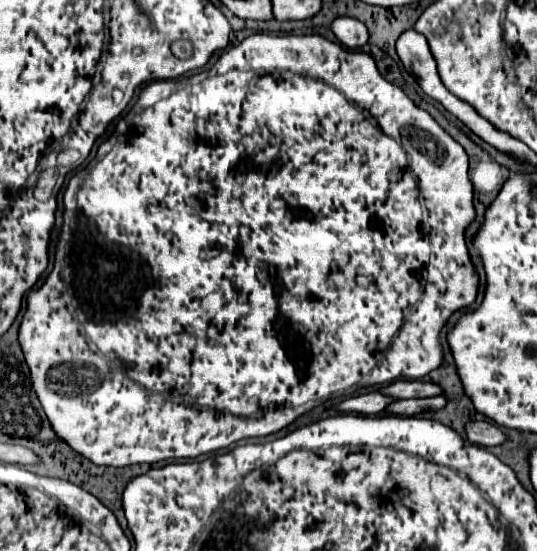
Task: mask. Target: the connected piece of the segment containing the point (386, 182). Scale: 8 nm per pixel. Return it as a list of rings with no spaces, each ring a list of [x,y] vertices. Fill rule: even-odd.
[[[256,33],[246,37],[240,45],[224,51],[220,55],[220,59],[210,67],[210,71],[202,71],[196,73],[192,77],[182,77],[178,81],[156,81],[152,85],[146,85],[150,89],[158,89],[158,99],[150,105],[146,105],[140,113],[136,113],[128,125],[128,131],[124,135],[118,137],[118,143],[112,147],[112,151],[106,153],[106,157],[102,161],[96,163],[94,169],[90,169],[90,173],[86,175],[86,171],[78,171],[70,177],[66,189],[64,189],[64,217],[70,219],[78,213],[84,221],[80,221],[80,229],[76,231],[76,237],[72,239],[72,253],[70,253],[70,273],[72,273],[72,283],[64,285],[61,279],[62,257],[65,253],[66,243],[66,225],[60,231],[58,237],[58,245],[55,258],[54,268],[46,277],[46,281],[38,289],[32,289],[28,293],[28,307],[26,313],[22,317],[20,329],[18,329],[18,343],[22,347],[26,365],[30,369],[30,379],[32,379],[32,387],[38,395],[38,401],[50,421],[52,431],[56,433],[56,437],[60,437],[72,451],[76,451],[78,455],[90,459],[94,465],[106,465],[106,467],[126,467],[126,465],[134,465],[134,463],[156,463],[156,461],[164,461],[164,459],[184,459],[184,457],[198,457],[210,451],[218,451],[224,449],[240,439],[250,439],[250,437],[266,437],[272,435],[280,429],[284,429],[286,425],[292,424],[298,417],[308,413],[313,407],[326,401],[334,394],[339,396],[347,396],[360,389],[360,387],[374,387],[374,385],[388,385],[394,383],[398,379],[422,379],[424,375],[428,375],[430,371],[438,369],[444,361],[444,353],[442,353],[442,345],[440,345],[440,333],[442,327],[448,323],[448,319],[452,317],[454,311],[468,307],[476,301],[478,295],[478,271],[472,263],[470,251],[466,247],[464,241],[464,233],[468,229],[468,225],[476,219],[476,211],[474,211],[474,189],[472,189],[472,181],[468,179],[468,155],[464,151],[464,147],[460,143],[456,143],[432,117],[430,113],[426,113],[424,109],[416,107],[402,89],[390,85],[390,81],[386,81],[380,73],[378,67],[374,63],[374,59],[368,53],[360,53],[360,51],[350,51],[340,47],[338,43],[328,41],[323,36],[318,34],[311,35],[272,35],[269,33]],[[70,306],[80,307],[80,311],[86,315],[86,321],[82,323],[80,329],[79,321],[74,321],[72,315],[68,313]],[[88,341],[92,341],[98,349],[98,353],[94,353],[88,347]],[[158,389],[170,389],[176,393],[158,393]]]

